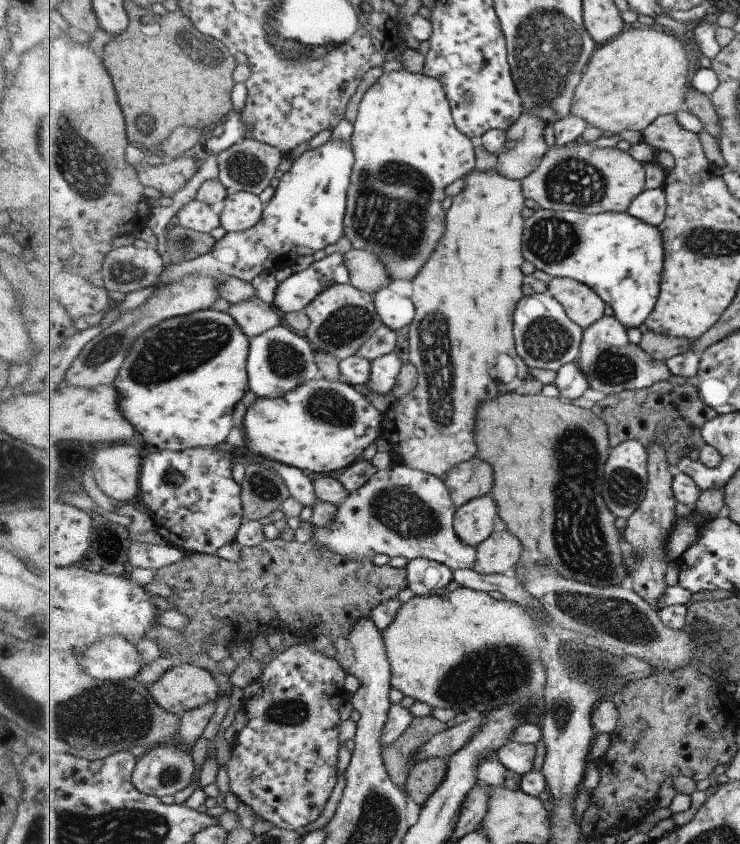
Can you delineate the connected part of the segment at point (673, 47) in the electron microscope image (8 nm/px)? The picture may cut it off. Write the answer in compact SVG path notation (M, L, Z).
M628 26L621 35L615 36L609 43L598 47L582 76L582 83L574 94L574 107L571 115L587 120L589 126L600 128L604 132L621 134L626 130L643 132L661 115L675 115L685 108L689 74L691 70L689 50L683 40L673 34L665 34L663 30L655 30L647 26Z

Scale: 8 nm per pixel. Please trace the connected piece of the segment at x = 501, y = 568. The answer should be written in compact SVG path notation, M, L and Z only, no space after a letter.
M500 525L478 550L475 569L478 573L508 574L522 561L525 544L506 527Z

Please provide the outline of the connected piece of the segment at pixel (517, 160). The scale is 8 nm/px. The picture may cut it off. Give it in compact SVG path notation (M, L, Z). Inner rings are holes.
M523 112L521 118L507 131L507 142L501 154L498 155L497 167L499 172L507 178L513 180L523 180L525 176L529 176L531 172L537 170L537 166L541 164L543 157L551 148L547 146L545 138L543 138L543 130L549 124L545 120L541 120L535 114L527 114Z

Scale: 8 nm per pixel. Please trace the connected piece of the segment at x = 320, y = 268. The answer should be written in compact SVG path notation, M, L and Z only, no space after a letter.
M332 253L279 283L272 305L285 315L299 312L305 310L325 288L349 283L353 283L353 277L345 264L345 254Z

